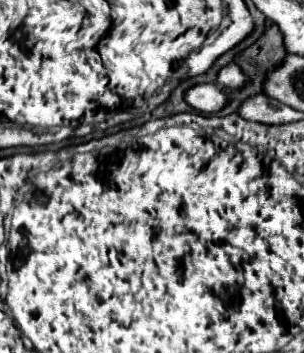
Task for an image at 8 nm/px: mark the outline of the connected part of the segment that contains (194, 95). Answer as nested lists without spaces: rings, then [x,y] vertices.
[[[198,84],[186,92],[186,102],[202,114],[216,114],[230,102],[230,98],[216,84]]]

